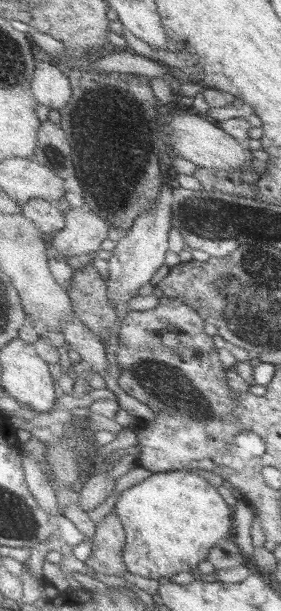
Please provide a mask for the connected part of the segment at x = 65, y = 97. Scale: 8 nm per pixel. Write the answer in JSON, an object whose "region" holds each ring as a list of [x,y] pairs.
{"region":[[[47,60],[38,63],[32,88],[38,101],[52,111],[67,108],[74,95],[69,70]]]}

